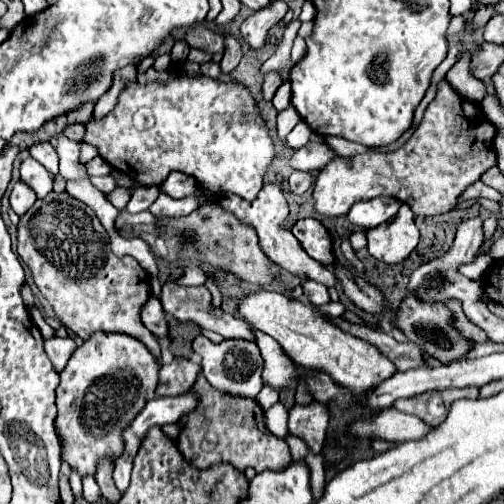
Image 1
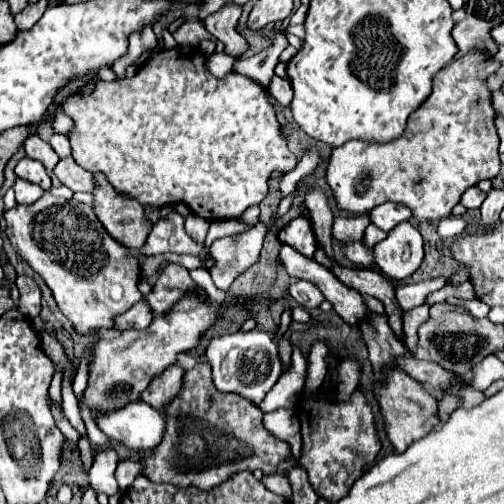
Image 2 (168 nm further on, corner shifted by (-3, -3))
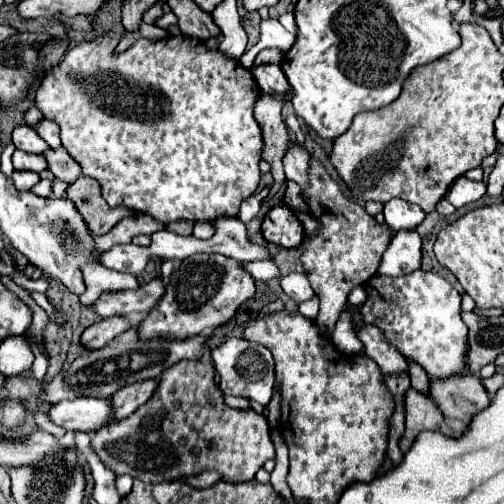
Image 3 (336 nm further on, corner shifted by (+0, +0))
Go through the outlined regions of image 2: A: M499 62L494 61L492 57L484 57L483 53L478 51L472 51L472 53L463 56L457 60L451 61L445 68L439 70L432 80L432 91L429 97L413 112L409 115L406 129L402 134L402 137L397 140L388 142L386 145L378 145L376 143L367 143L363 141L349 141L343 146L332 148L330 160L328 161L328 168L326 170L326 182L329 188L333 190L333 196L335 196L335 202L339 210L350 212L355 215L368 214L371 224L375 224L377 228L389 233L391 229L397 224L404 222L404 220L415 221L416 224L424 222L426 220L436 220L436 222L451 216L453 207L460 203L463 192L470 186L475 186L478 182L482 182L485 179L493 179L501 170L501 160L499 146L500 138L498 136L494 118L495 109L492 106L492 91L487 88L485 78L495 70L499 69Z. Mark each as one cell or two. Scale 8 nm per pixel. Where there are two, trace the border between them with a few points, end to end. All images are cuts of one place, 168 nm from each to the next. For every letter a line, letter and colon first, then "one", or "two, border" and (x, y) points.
A: two, border (368, 213), (379, 203), (395, 201), (402, 203), (410, 211), (413, 219)

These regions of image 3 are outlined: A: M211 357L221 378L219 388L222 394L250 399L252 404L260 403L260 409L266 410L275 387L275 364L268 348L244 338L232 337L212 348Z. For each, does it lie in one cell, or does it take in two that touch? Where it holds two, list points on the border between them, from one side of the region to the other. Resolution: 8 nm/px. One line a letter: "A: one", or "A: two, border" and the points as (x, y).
A: one

